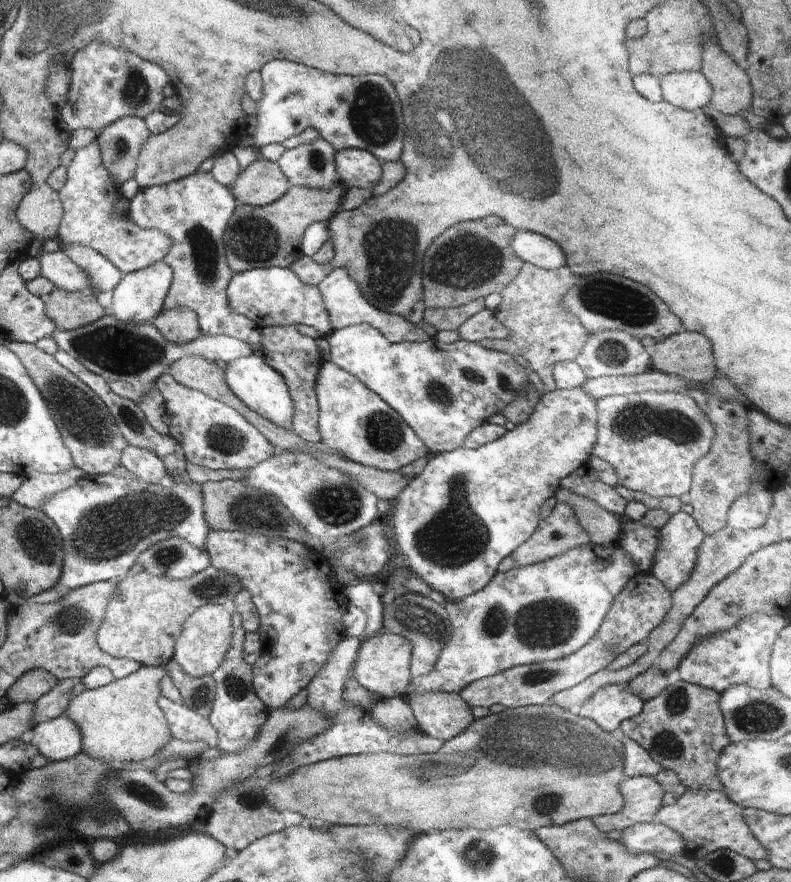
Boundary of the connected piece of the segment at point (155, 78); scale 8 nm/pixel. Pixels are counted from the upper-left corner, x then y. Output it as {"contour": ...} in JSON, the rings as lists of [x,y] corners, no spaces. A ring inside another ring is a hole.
{"contour":[[[88,44],[70,62],[72,82],[64,106],[59,111],[72,132],[90,128],[101,132],[116,120],[135,116],[144,120],[150,112],[160,110],[162,94],[168,84],[168,74],[156,62],[148,62],[134,52],[107,44]]]}

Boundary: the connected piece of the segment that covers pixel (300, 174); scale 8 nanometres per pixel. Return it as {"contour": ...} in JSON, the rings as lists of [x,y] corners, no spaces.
{"contour":[[[320,137],[310,144],[286,149],[277,163],[291,185],[330,190],[340,182],[334,160],[332,144]]]}

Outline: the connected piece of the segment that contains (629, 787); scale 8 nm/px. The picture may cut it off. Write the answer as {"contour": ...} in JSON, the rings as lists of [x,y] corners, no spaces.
{"contour":[[[624,777],[620,792],[624,798],[624,808],[618,814],[600,815],[592,819],[600,832],[624,830],[635,824],[655,821],[655,814],[663,806],[664,788],[653,777]]]}

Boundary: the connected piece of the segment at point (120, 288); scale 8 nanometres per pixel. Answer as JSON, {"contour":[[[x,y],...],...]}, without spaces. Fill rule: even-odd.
{"contour":[[[156,262],[148,268],[123,275],[112,292],[111,314],[112,318],[118,318],[122,322],[138,322],[138,324],[150,324],[152,318],[156,318],[163,311],[164,299],[168,294],[172,282],[172,270],[166,262]]]}

